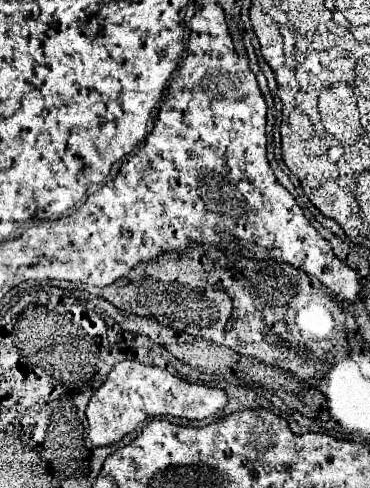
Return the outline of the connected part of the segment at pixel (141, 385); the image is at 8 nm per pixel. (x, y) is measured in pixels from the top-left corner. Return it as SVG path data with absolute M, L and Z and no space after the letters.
M124 360L112 368L106 382L92 394L86 418L92 446L110 446L136 430L152 416L178 416L186 420L202 420L226 406L226 392L202 384L190 384L172 376L158 366L144 366L138 360Z

